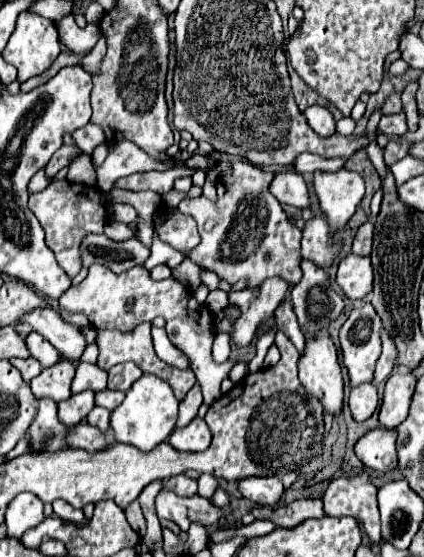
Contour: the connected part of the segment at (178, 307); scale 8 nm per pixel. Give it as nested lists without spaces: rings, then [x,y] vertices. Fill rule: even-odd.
[[[93,265],[89,269],[89,275],[79,283],[71,285],[61,297],[59,305],[67,311],[81,311],[89,317],[91,325],[95,329],[119,329],[129,331],[141,323],[151,323],[157,315],[167,321],[167,335],[171,343],[183,351],[189,359],[189,365],[203,389],[205,405],[213,405],[221,397],[221,381],[229,377],[229,371],[237,362],[228,359],[225,363],[215,363],[211,357],[211,345],[213,345],[213,321],[189,321],[187,307],[189,307],[189,289],[181,287],[175,279],[163,279],[153,281],[149,277],[149,271],[145,271],[141,265],[125,271],[125,273],[113,273],[107,267]],[[133,301],[131,307],[127,303]]]

